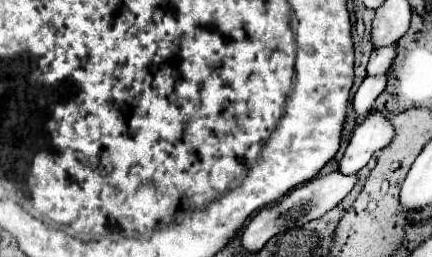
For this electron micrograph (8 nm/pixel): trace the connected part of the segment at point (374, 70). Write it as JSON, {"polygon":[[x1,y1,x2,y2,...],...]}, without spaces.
{"polygon":[[396,44,388,46,388,48,378,48,378,50,372,52,368,68,366,68,368,76,380,76,380,72,388,72,388,68,392,64,392,58,396,56,394,48,396,48]]}

